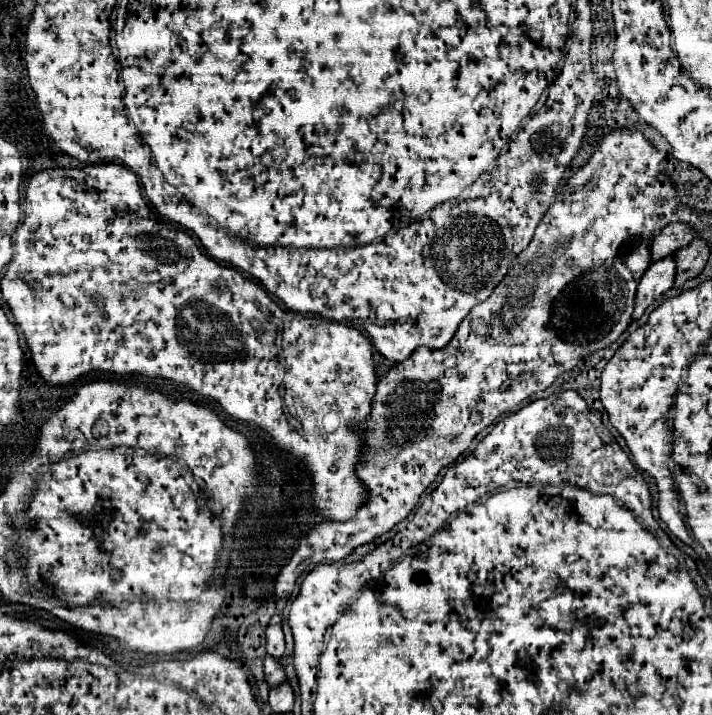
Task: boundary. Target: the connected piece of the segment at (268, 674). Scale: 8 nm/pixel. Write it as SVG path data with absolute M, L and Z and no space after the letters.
M266 655L266 659L264 659L264 677L266 677L266 683L270 687L280 685L280 683L286 681L286 673L284 673L284 667L282 667L280 659L274 659L274 657Z

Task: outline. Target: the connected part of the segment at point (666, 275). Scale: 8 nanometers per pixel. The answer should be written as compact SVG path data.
M666 257L662 261L652 263L646 273L642 275L642 281L638 283L636 299L634 299L634 315L632 319L638 321L648 305L652 305L660 295L664 295L674 283L674 261L672 257Z

